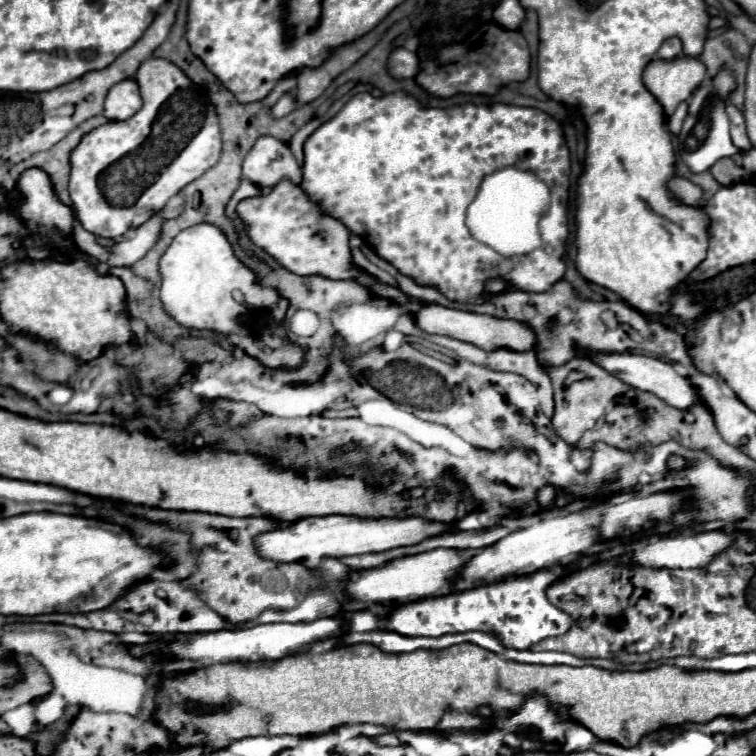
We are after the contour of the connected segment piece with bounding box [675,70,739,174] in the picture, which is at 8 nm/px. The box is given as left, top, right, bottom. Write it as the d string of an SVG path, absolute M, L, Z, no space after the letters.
M721 70L709 84L709 88L701 86L693 92L689 102L689 114L683 122L683 128L677 136L675 154L677 158L691 170L691 172L705 172L709 170L717 160L725 156L733 156L739 152L739 148L731 142L729 134L729 118L725 114L725 104L729 102L729 92L735 88L735 78L729 70Z

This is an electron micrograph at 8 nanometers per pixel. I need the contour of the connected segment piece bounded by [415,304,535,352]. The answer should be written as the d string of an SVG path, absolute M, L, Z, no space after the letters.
M425 304L419 312L415 312L417 326L429 334L445 334L463 342L471 342L483 350L497 350L497 348L509 348L517 352L533 350L535 344L535 334L529 326L513 320L499 320L493 316L485 314L473 314L473 312L463 312L463 310L453 310L437 304Z

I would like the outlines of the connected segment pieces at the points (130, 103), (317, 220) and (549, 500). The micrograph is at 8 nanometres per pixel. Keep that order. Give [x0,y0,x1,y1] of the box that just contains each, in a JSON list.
[[103,78,141,120],[239,180,405,304],[537,486,559,510]]

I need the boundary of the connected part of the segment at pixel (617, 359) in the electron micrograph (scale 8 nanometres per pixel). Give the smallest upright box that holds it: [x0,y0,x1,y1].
[591,352,701,410]

